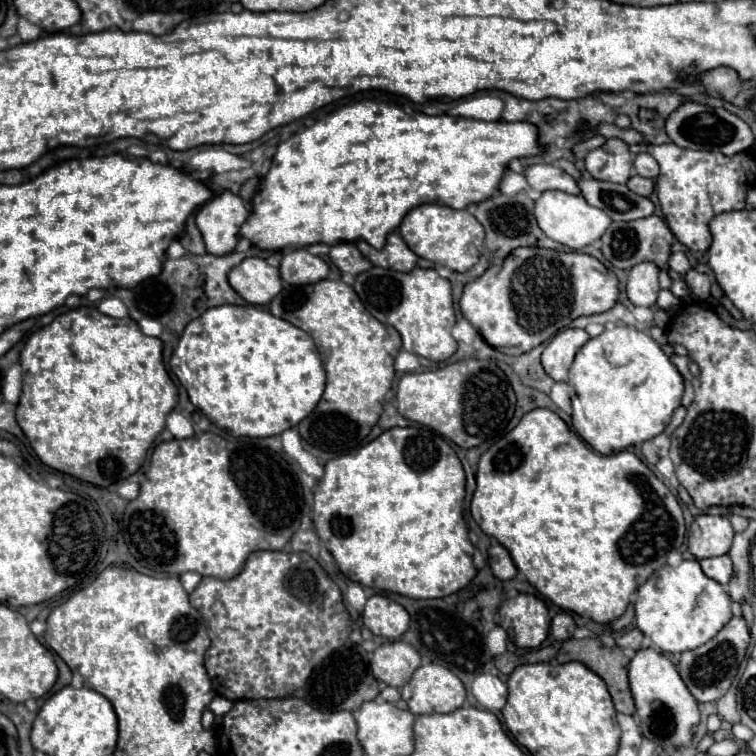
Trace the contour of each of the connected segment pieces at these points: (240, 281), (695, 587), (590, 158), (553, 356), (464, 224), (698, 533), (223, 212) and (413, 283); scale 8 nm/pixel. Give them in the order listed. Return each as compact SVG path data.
M245 258L239 266L235 266L229 272L229 284L231 288L249 304L255 306L265 306L269 304L279 292L281 292L281 276L279 276L279 268L273 268L267 264L267 260L263 258Z
M683 560L679 566L663 566L637 590L637 628L663 652L685 652L705 644L731 618L731 596L715 580L703 574L697 560Z
M609 138L605 146L585 156L585 168L595 180L627 184L633 174L633 156L623 140Z
M569 328L559 332L543 350L541 354L541 362L545 372L559 382L567 380L567 372L569 366L573 364L573 358L577 354L577 350L589 340L591 336L585 330L579 328Z
M423 204L413 208L401 222L399 232L407 246L421 258L447 266L455 272L467 272L483 252L485 230L467 210L455 210L443 204Z
M701 514L689 526L687 546L689 546L689 552L697 560L711 558L711 556L723 556L729 552L733 534L735 532L727 516Z
M223 192L203 204L195 222L203 234L207 252L213 256L231 254L241 240L239 230L249 214L243 200L231 192Z
M373 266L371 270L355 278L353 290L371 316L375 316L383 324L393 326L401 334L403 350L435 362L447 360L457 350L457 342L451 336L451 328L455 324L451 282L441 278L435 268L395 272L389 268Z

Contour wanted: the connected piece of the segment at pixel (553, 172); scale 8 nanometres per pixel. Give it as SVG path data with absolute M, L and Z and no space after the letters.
M557 164L529 166L525 170L525 176L527 176L527 182L531 184L531 188L535 188L539 192L561 190L561 192L567 192L567 194L573 194L573 196L581 194L577 182L567 172L563 172Z

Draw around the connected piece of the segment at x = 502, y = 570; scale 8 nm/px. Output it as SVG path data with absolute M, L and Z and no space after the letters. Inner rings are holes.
M493 544L489 548L489 566L491 566L495 578L499 578L499 580L511 580L517 574L517 566L515 566L511 554L501 544Z

